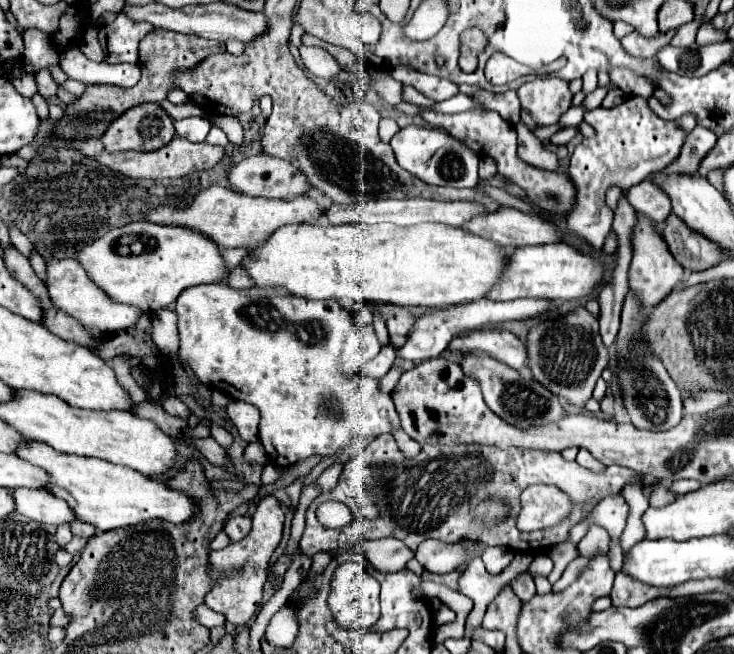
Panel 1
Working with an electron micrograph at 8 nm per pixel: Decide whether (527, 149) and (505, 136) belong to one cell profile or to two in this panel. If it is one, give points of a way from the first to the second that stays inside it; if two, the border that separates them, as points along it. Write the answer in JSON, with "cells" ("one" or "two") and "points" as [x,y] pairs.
{"cells":"two","points":[[515,125],[518,139],[518,156],[524,162],[527,162],[532,166],[536,166],[536,168],[541,168],[542,170],[561,170]]}

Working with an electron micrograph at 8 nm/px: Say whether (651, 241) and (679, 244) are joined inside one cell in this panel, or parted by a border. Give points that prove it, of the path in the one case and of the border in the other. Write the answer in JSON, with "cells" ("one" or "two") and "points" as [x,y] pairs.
{"cells":"two","points":[[656,226],[664,240],[668,243],[670,252],[672,252],[674,258],[683,266],[687,273]]}

